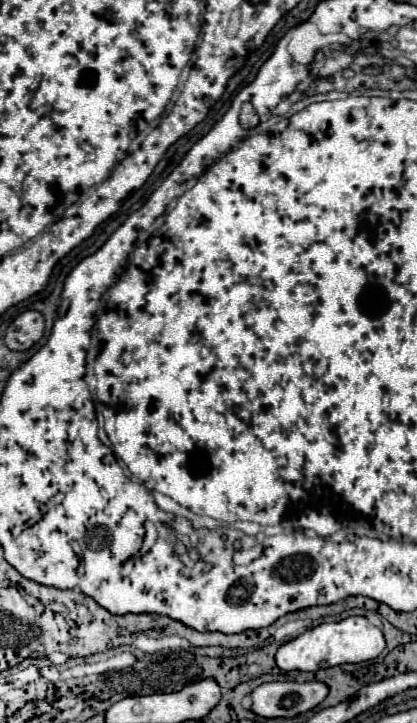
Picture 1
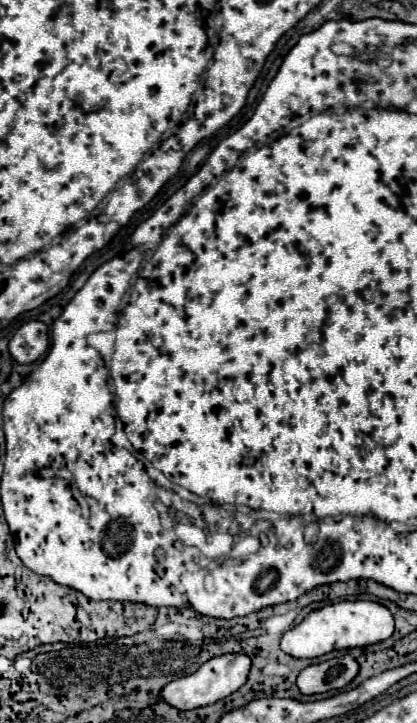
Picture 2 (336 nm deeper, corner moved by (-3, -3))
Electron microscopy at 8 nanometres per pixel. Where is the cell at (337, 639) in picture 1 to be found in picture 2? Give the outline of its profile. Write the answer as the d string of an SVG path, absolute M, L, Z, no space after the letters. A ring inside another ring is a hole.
M340 601L332 605L324 605L314 609L306 615L302 623L292 627L282 637L282 651L292 657L312 659L326 655L334 649L350 649L350 647L366 647L378 641L384 641L394 631L394 617L392 613L376 601Z

